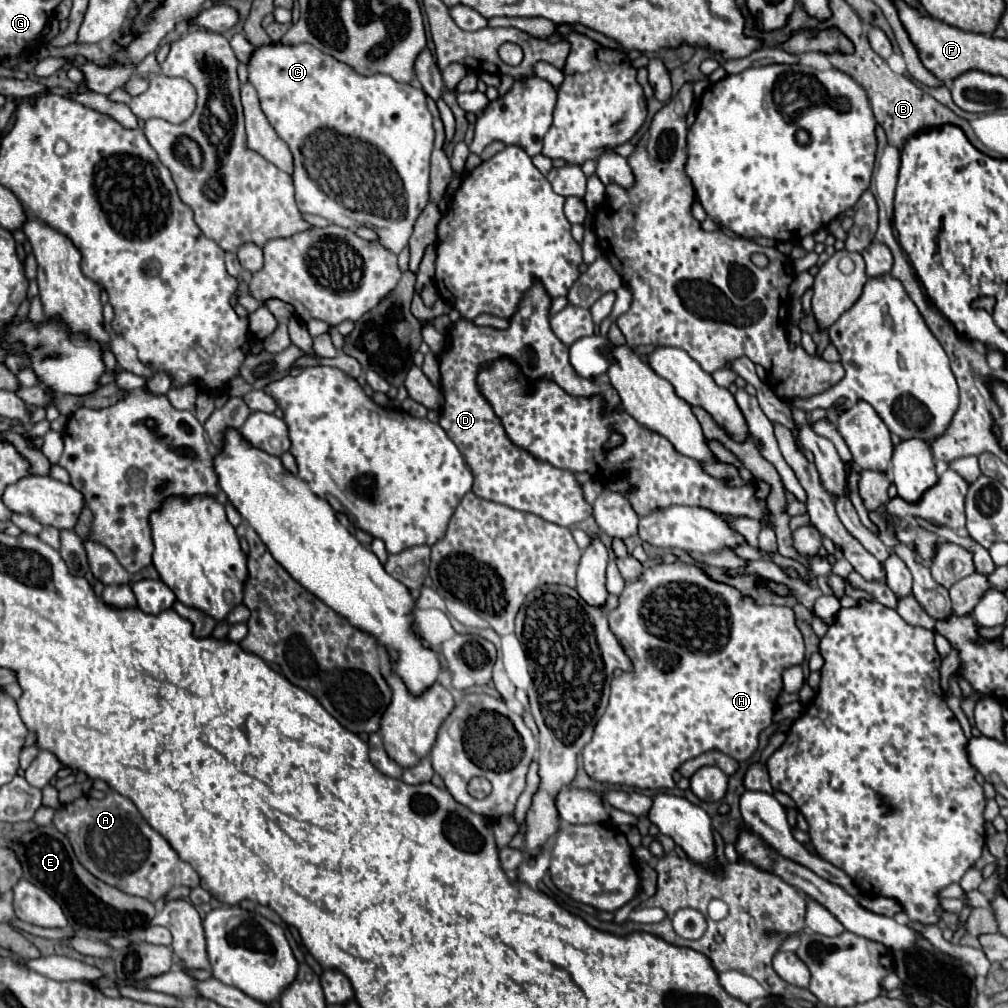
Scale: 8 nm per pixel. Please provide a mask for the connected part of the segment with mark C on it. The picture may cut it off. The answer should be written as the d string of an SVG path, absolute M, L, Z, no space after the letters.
M312 44L260 46L248 62L248 72L248 80L258 90L262 112L294 154L292 178L298 210L318 214L344 228L360 228L366 224L380 236L386 248L398 254L408 244L414 220L422 214L430 198L428 184L434 128L424 90L398 84L386 74L362 76L348 64L318 52Z

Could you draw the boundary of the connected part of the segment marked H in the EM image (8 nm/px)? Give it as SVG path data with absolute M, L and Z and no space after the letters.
M674 562L674 564L658 564L658 566L644 570L638 580L626 584L624 592L618 596L618 608L608 614L608 622L610 622L610 630L618 638L626 656L630 656L632 672L624 672L624 674L612 678L610 682L610 704L608 704L604 716L598 720L590 744L586 744L582 750L586 774L596 782L608 782L608 784L618 784L618 786L636 786L636 788L644 788L644 790L674 788L676 786L672 780L674 770L678 770L678 766L684 764L686 760L696 758L708 750L724 752L738 762L748 760L758 748L760 732L772 724L776 700L782 692L782 672L790 666L798 666L804 662L804 640L802 640L802 634L796 626L796 618L794 618L792 608L758 606L750 598L740 596L740 592L734 590L732 586L712 582L694 564Z

